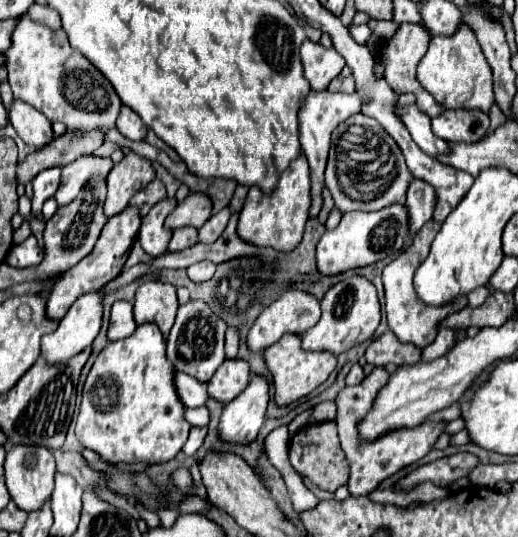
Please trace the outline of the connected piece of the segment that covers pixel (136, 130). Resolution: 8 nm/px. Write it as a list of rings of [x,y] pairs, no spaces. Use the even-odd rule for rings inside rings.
[[[127,106],[121,108],[121,114],[117,118],[117,128],[119,132],[129,138],[129,140],[145,140],[147,136],[147,126],[141,122],[141,118]]]

